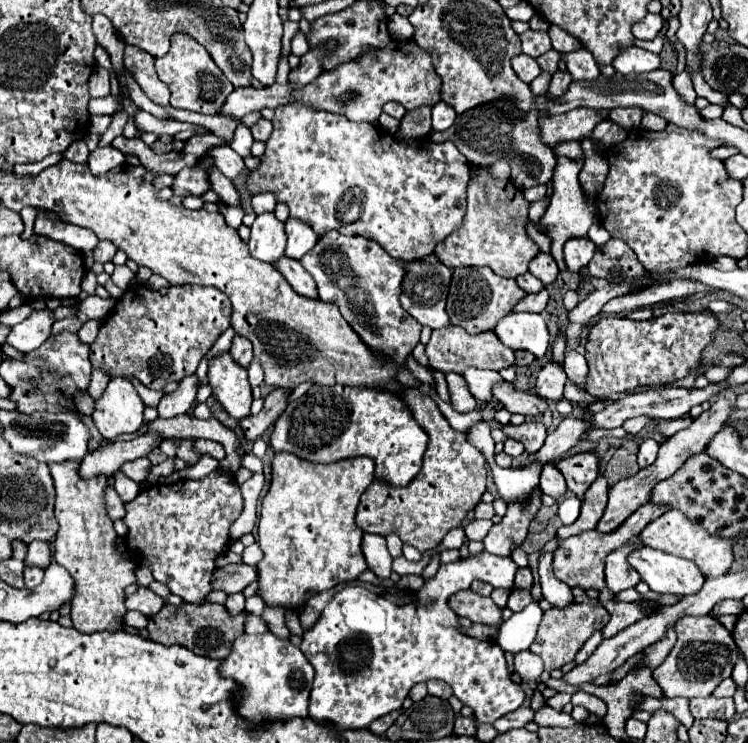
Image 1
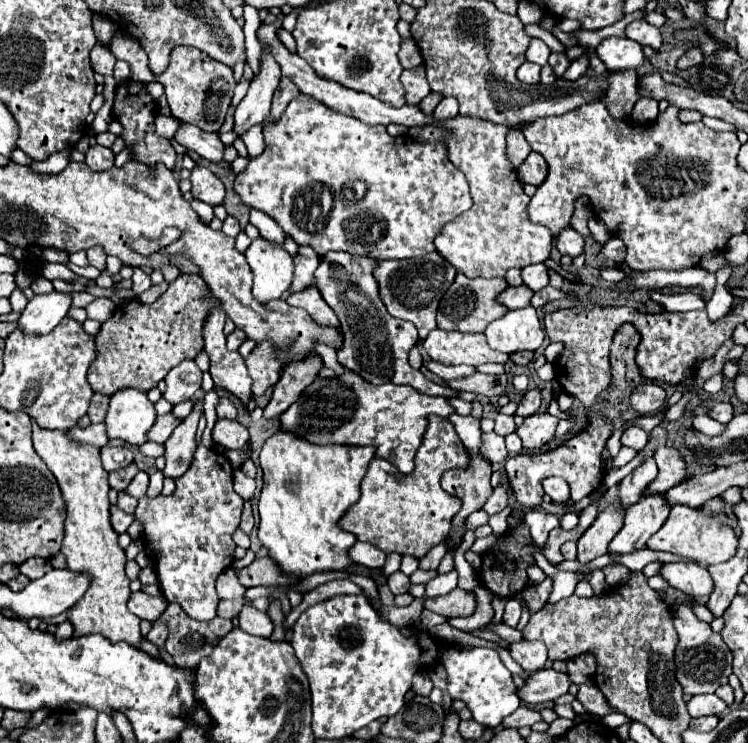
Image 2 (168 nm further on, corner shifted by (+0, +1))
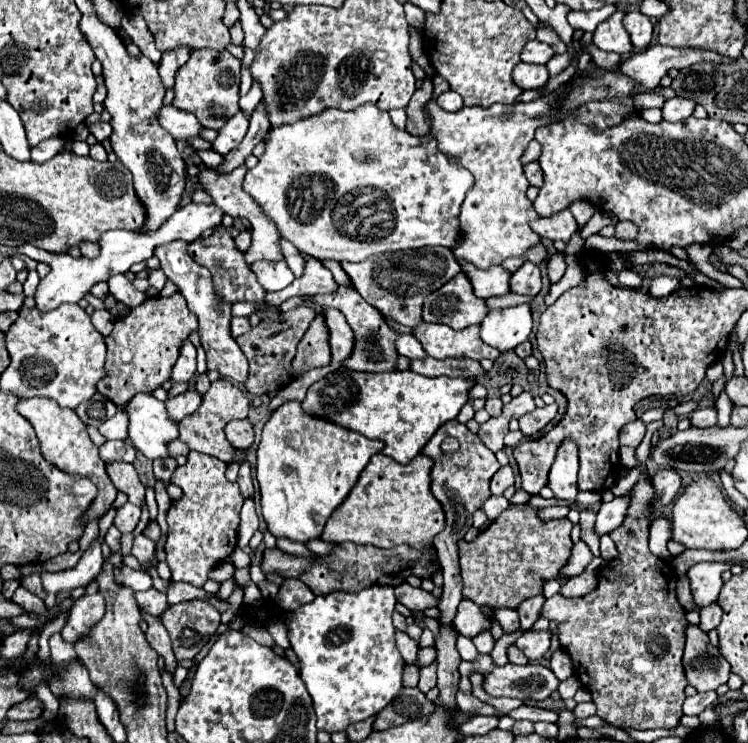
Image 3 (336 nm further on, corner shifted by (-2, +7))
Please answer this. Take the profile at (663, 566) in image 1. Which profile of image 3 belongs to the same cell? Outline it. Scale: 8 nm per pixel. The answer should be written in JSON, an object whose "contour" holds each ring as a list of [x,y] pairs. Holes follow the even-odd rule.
{"contour":[[[701,562],[689,568],[687,577],[697,608],[713,604],[721,590],[721,572],[729,570],[729,562]]]}

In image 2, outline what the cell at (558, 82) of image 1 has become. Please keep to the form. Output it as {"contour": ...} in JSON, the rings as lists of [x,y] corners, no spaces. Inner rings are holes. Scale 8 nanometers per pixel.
{"contour":[[[551,54],[549,56],[549,66],[553,68],[553,72],[555,72],[555,76],[557,78],[561,78],[563,74],[565,74],[565,70],[569,68],[569,60],[567,60],[567,56],[565,54]]]}

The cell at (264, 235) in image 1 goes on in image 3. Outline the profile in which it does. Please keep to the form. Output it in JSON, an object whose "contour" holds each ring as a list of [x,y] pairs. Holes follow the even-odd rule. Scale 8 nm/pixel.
{"contour":[[[255,262],[251,264],[251,270],[255,272],[259,284],[267,290],[267,292],[277,292],[283,290],[291,284],[291,280],[295,280],[295,276],[291,274],[291,270],[287,268],[287,262]]]}

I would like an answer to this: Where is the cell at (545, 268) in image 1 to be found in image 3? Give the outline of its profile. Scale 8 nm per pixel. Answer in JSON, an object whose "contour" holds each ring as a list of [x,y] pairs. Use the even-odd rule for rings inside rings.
{"contour":[[[525,262],[517,272],[511,274],[511,292],[535,296],[541,290],[541,274],[539,268],[531,262]]]}

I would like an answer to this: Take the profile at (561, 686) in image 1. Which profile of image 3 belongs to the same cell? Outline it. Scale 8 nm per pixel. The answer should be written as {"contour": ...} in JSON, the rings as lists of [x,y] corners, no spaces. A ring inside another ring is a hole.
{"contour":[[[481,632],[479,636],[475,636],[475,638],[473,638],[473,644],[477,646],[479,654],[489,654],[489,652],[493,650],[493,646],[495,646],[495,640],[491,638],[491,634],[489,634],[489,632]]]}

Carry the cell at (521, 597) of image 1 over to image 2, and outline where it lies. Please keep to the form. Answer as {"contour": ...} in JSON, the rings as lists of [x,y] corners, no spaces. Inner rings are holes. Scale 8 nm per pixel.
{"contour":[[[511,598],[511,600],[507,600],[503,622],[505,622],[507,626],[515,628],[515,626],[517,626],[517,622],[519,622],[519,618],[521,618],[521,604],[519,604],[519,600],[513,600],[513,598]]]}

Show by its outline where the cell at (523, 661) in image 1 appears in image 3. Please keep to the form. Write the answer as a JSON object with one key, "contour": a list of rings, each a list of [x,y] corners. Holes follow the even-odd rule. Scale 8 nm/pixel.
{"contour":[[[529,630],[529,632],[523,632],[515,646],[529,658],[529,660],[539,660],[547,650],[549,650],[549,644],[551,644],[551,632],[549,630]]]}

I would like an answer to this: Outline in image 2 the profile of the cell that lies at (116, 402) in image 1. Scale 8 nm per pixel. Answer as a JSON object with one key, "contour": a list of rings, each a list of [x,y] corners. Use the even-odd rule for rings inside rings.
{"contour":[[[129,388],[117,390],[117,394],[111,396],[105,426],[111,438],[121,438],[127,444],[139,446],[147,442],[145,434],[153,426],[155,418],[157,414],[149,398],[143,392]]]}

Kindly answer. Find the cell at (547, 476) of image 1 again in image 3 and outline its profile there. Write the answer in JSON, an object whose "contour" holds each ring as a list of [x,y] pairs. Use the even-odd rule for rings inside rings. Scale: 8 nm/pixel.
{"contour":[[[563,440],[563,444],[557,448],[557,456],[549,472],[549,488],[557,498],[573,500],[577,496],[578,469],[577,444],[573,440]]]}

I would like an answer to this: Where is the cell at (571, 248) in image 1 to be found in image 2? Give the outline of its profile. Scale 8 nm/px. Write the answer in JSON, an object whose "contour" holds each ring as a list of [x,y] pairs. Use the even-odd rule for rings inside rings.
{"contour":[[[567,228],[557,236],[557,248],[559,248],[561,254],[577,258],[577,256],[581,256],[585,252],[585,240],[573,228]]]}

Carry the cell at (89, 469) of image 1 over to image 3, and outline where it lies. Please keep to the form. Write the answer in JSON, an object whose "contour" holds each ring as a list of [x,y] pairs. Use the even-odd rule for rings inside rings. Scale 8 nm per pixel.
{"contour":[[[189,388],[187,392],[169,398],[169,400],[165,402],[165,406],[167,406],[169,416],[171,416],[175,422],[181,422],[185,416],[193,414],[193,412],[199,408],[199,402],[201,402],[201,400],[203,400],[203,396],[201,396],[195,388]]]}

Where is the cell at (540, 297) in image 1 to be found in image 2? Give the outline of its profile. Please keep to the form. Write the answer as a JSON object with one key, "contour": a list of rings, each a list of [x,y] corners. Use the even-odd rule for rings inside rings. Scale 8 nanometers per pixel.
{"contour":[[[509,286],[509,290],[499,294],[499,302],[505,304],[509,310],[531,306],[531,298],[533,298],[533,290],[529,290],[527,286],[517,286],[517,288]]]}

